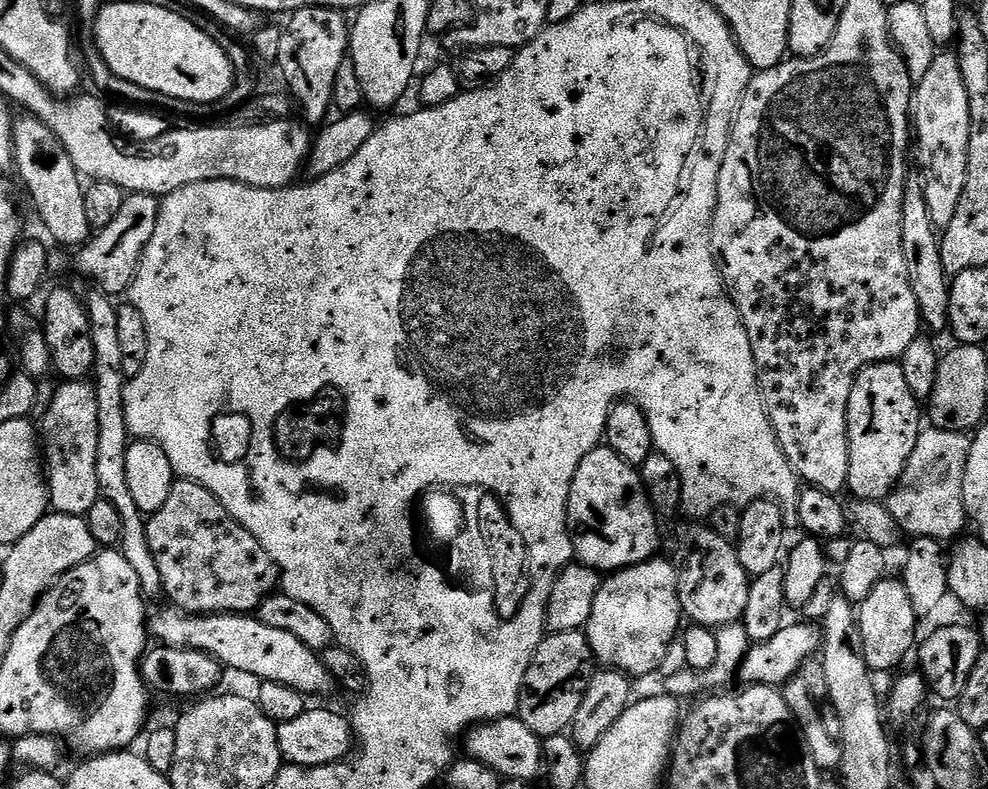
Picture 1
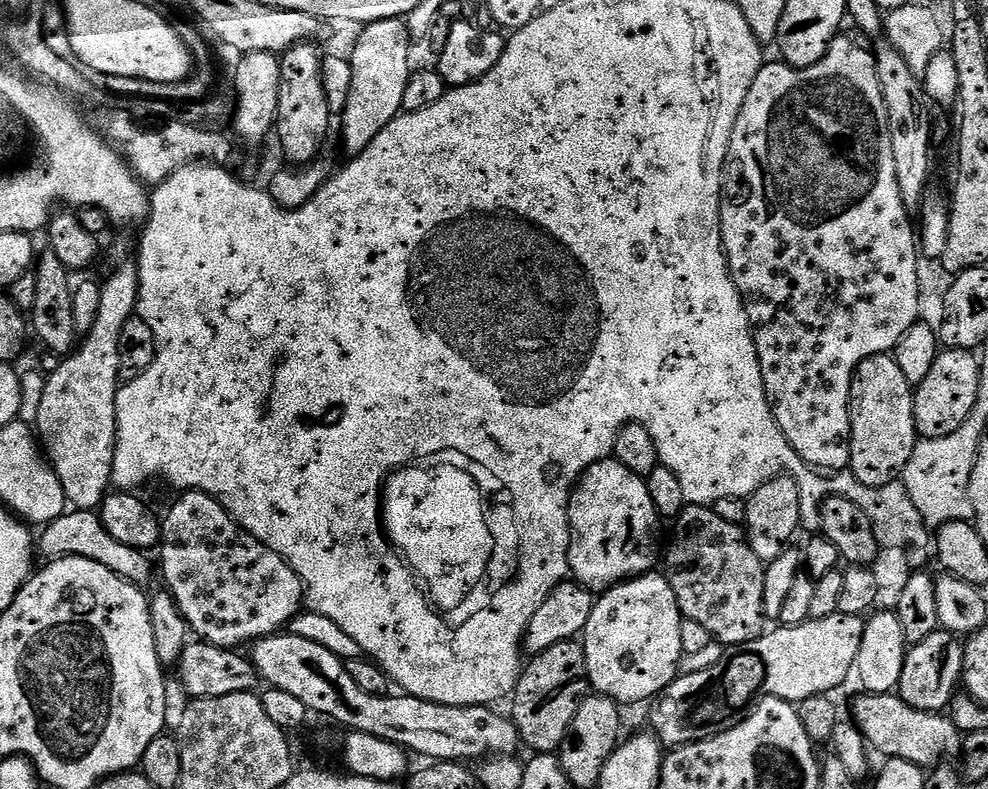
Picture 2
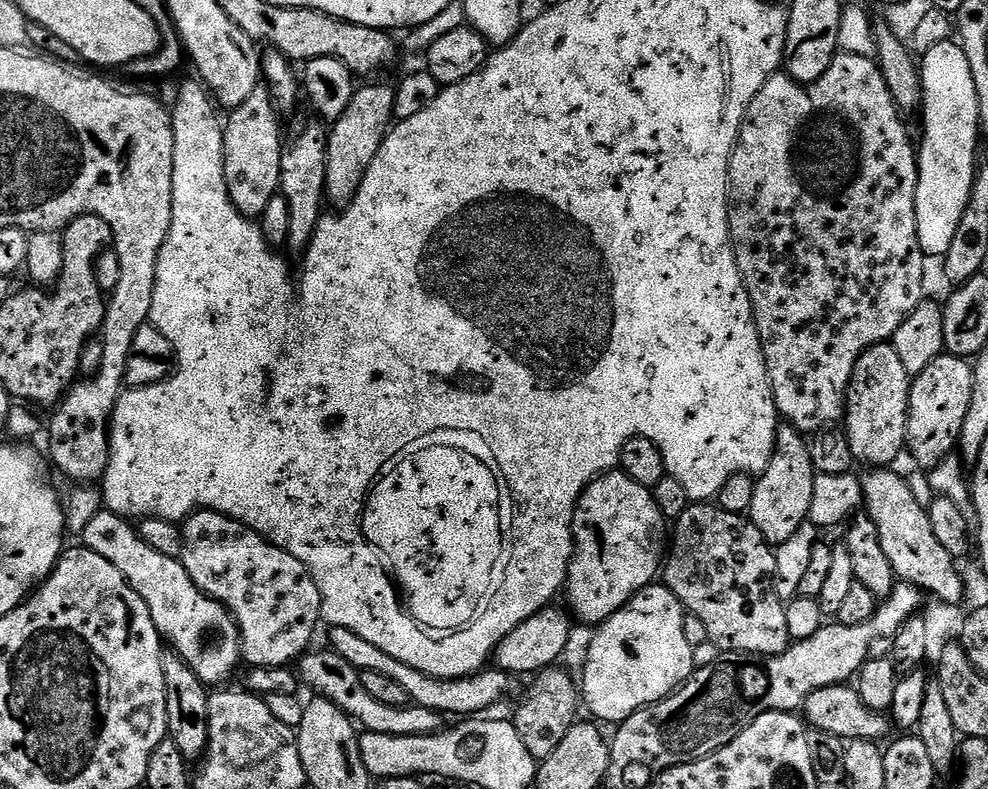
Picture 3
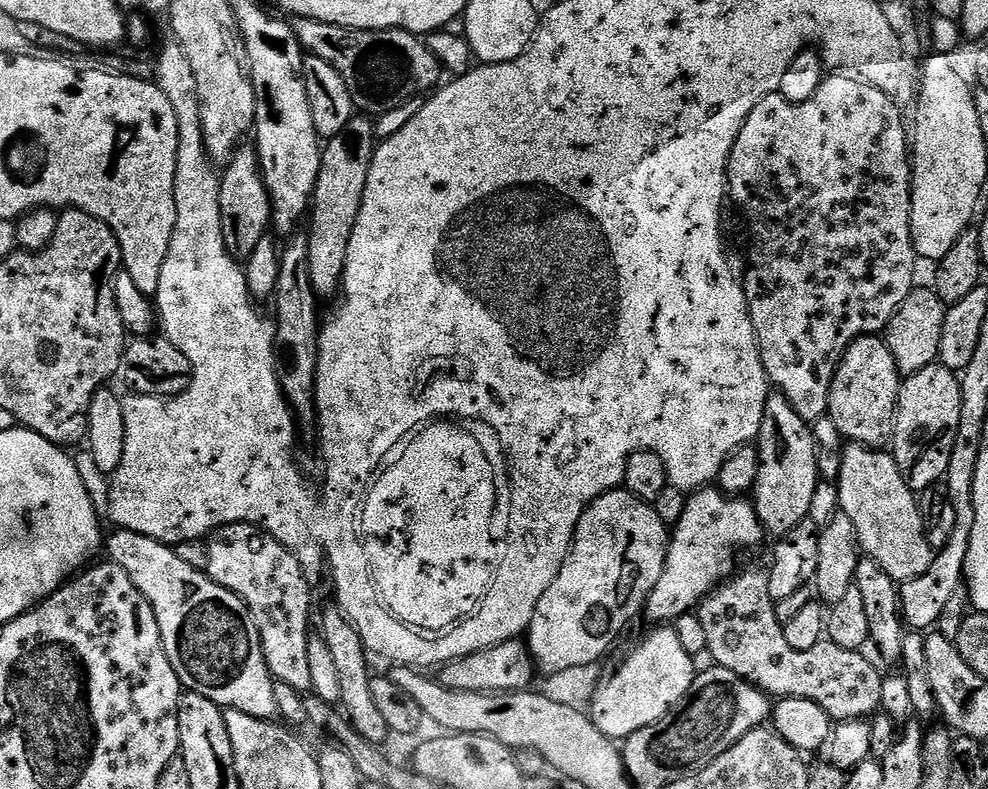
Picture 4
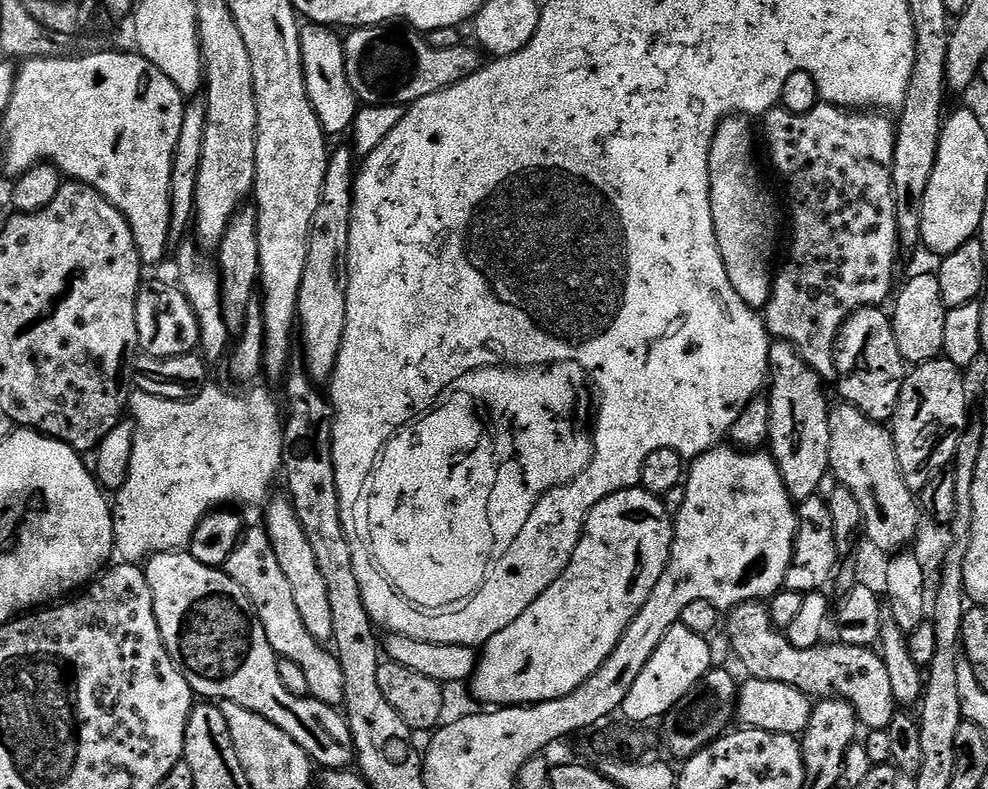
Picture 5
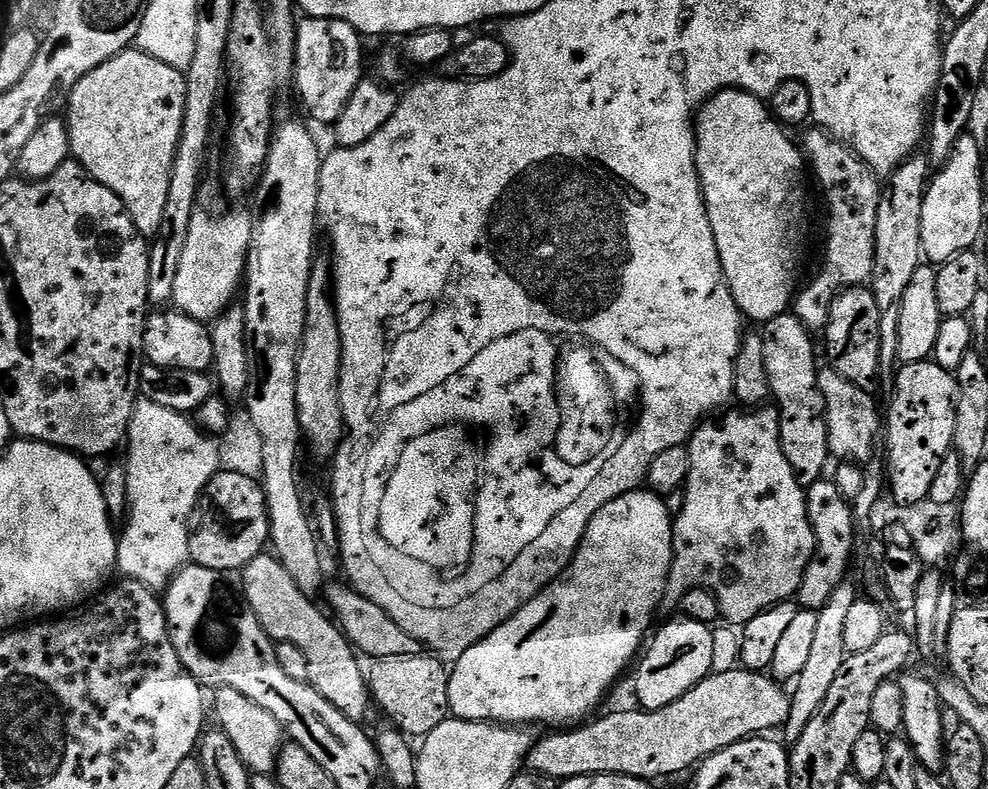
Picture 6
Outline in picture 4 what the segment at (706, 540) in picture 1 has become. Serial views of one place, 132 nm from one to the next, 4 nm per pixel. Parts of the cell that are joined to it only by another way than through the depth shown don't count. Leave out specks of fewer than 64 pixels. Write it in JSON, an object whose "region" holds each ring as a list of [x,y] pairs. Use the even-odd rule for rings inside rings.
{"region":[[[769,571],[742,572],[717,585],[702,602],[698,615],[707,628],[709,649],[728,654],[736,671],[770,696],[815,698],[827,702],[840,718],[864,718],[879,713],[884,702],[884,681],[890,675],[889,669],[884,669],[884,653],[875,646],[861,650],[831,642],[812,648],[794,647],[770,590]]]}

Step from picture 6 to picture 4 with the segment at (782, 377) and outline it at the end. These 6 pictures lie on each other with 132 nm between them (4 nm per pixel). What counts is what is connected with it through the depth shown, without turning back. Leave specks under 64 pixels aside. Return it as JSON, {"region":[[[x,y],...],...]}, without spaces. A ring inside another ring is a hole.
{"region":[[[780,390],[773,391],[766,402],[766,410],[762,418],[758,447],[760,450],[760,473],[756,479],[754,500],[758,505],[759,515],[773,537],[785,536],[794,526],[798,526],[812,514],[814,494],[821,491],[820,456],[816,453],[816,436],[811,432],[809,421],[800,416],[798,410]]]}

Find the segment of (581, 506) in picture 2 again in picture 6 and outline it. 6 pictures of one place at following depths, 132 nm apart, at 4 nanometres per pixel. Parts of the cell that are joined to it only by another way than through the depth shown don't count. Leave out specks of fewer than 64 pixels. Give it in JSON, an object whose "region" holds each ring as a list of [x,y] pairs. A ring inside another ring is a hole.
{"region":[[[651,490],[627,492],[614,498],[614,502],[606,502],[606,506],[602,506],[602,510],[598,510],[598,514],[590,518],[590,526],[586,526],[586,534],[582,538],[580,548],[572,555],[572,560],[565,566],[564,573],[557,580],[551,580],[533,600],[526,602],[526,606],[522,606],[506,622],[502,622],[498,630],[491,632],[482,642],[470,646],[470,650],[466,650],[466,654],[462,654],[462,658],[458,658],[451,665],[448,674],[448,706],[451,715],[457,720],[483,720],[509,726],[553,724],[551,727],[556,730],[585,723],[595,713],[592,711],[603,702],[604,695],[615,686],[616,679],[627,670],[628,663],[632,659],[633,663],[638,653],[645,647],[646,637],[653,627],[652,615],[655,614],[656,607],[661,607],[664,589],[668,587],[668,575],[672,565],[673,523],[673,513],[665,506],[664,497],[656,495]]]}

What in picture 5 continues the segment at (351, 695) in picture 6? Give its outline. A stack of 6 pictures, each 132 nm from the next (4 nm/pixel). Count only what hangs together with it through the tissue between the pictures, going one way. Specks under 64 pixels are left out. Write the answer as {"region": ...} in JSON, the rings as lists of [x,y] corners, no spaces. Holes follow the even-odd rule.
{"region":[[[262,526],[249,527],[240,537],[240,545],[232,551],[222,571],[231,580],[238,582],[238,586],[242,586],[242,590],[250,598],[252,609],[262,622],[262,630],[266,630],[266,642],[270,642],[277,657],[294,662],[303,671],[308,695],[326,706],[339,709],[344,702],[342,666],[336,655],[321,641],[316,640],[310,630],[306,630],[294,603],[294,593],[282,574],[278,558],[274,555],[274,546],[270,546],[268,531]]]}

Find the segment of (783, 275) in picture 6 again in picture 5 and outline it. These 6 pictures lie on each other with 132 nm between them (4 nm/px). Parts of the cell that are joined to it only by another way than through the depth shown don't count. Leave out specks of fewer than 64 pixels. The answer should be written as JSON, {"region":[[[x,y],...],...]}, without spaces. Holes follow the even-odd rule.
{"region":[[[743,115],[727,116],[719,126],[710,146],[708,155],[708,173],[710,174],[710,202],[714,218],[714,234],[718,238],[718,250],[730,278],[730,286],[748,308],[763,309],[772,297],[774,263],[772,255],[776,252],[776,208],[764,189],[764,180],[760,177],[760,168],[756,165],[756,144],[752,141],[752,128]]]}

